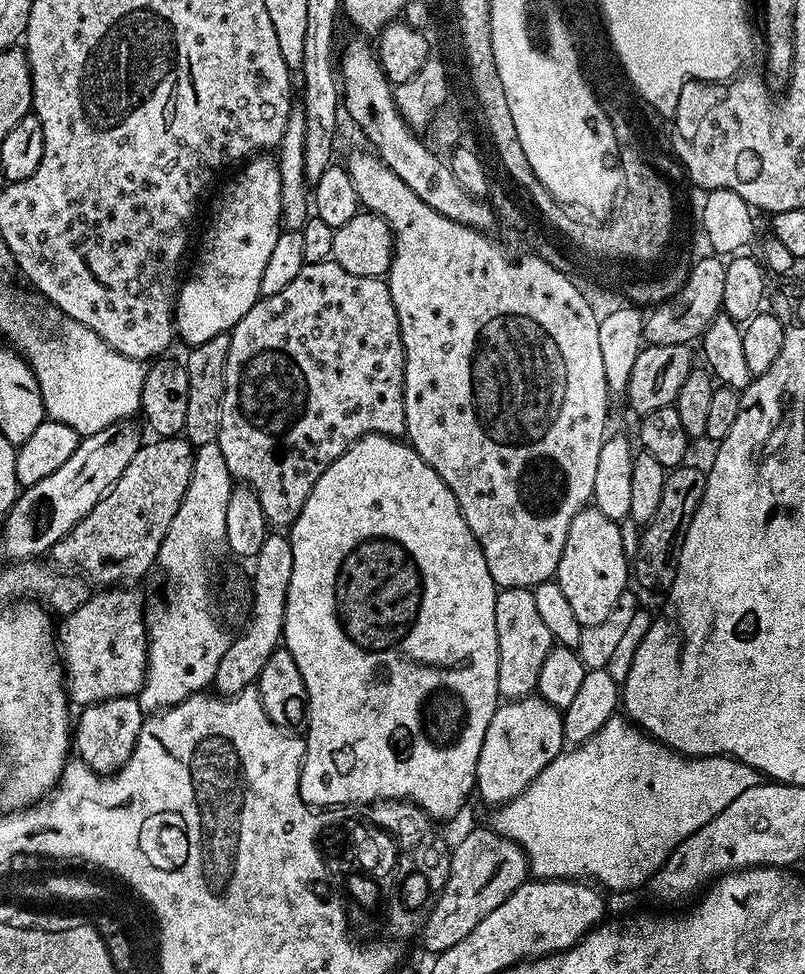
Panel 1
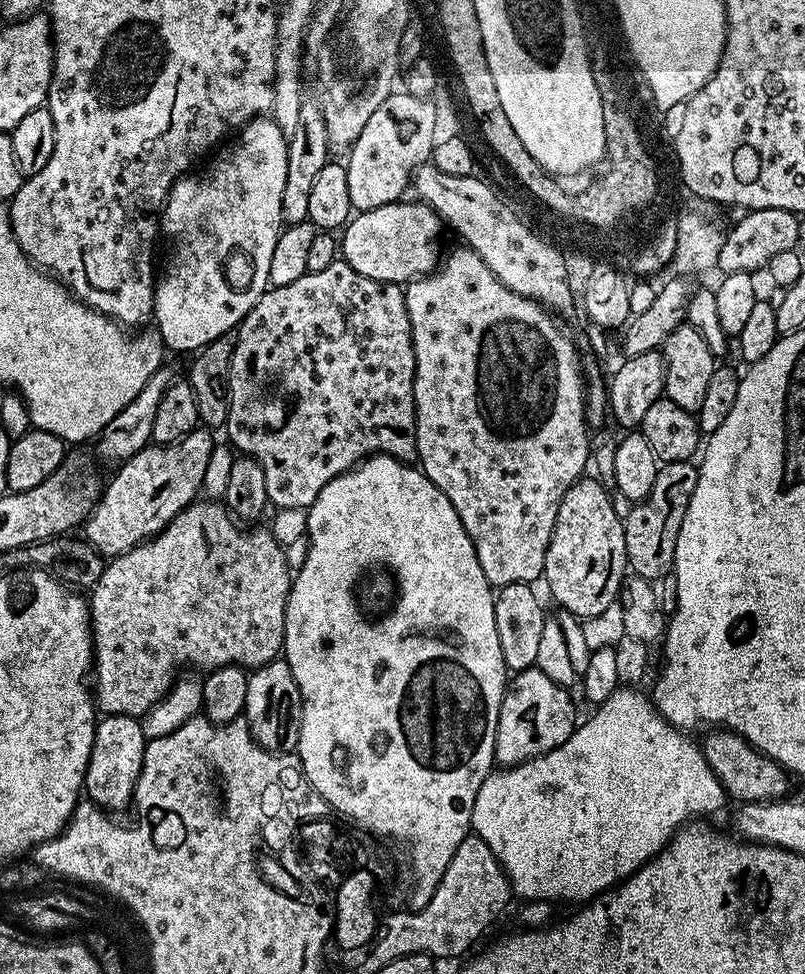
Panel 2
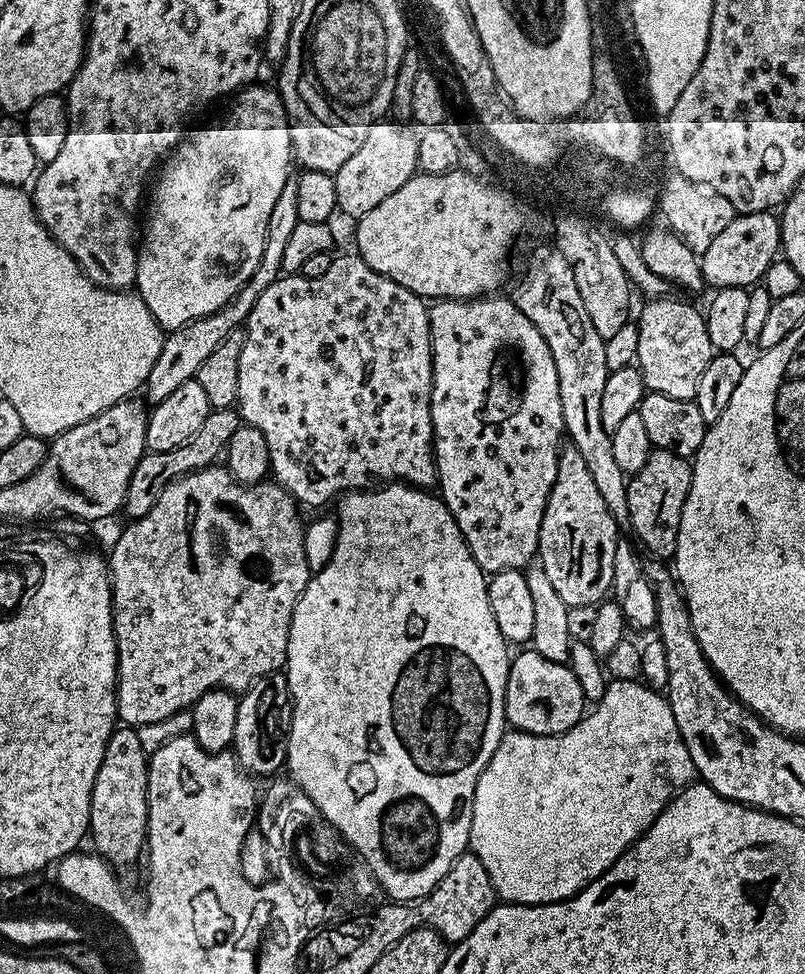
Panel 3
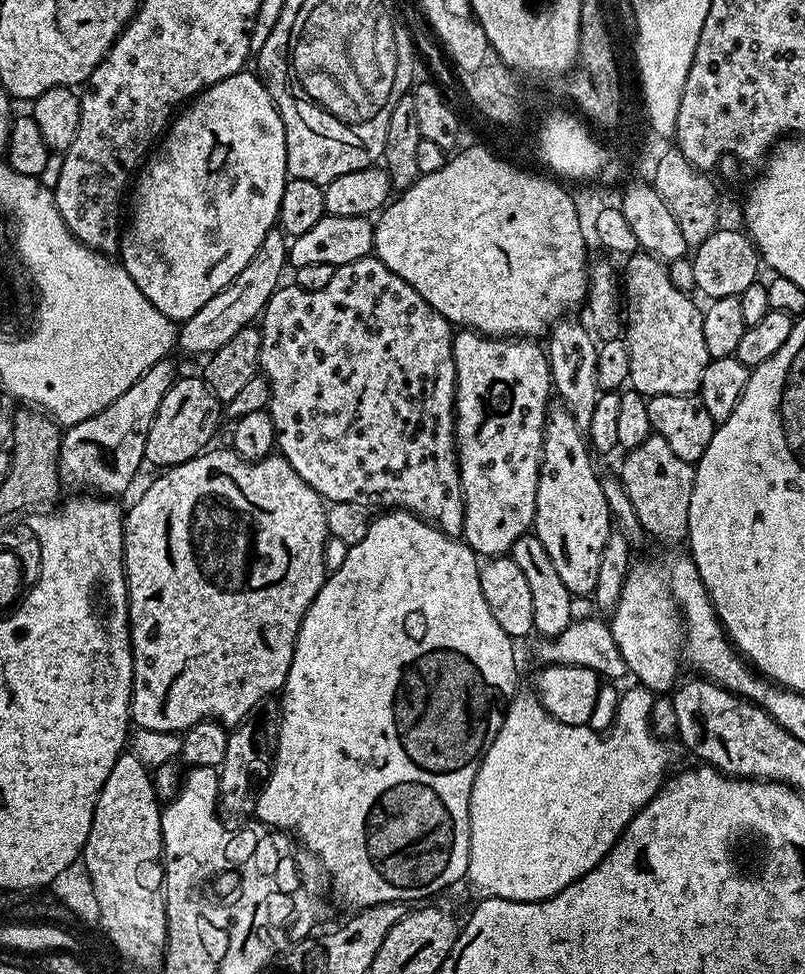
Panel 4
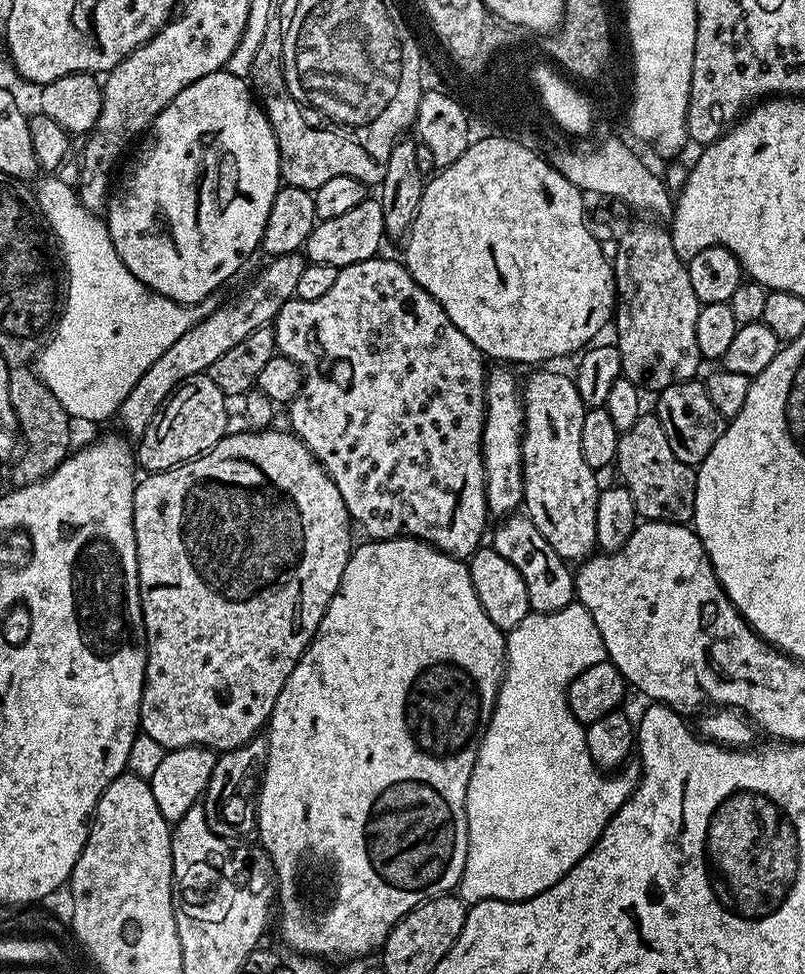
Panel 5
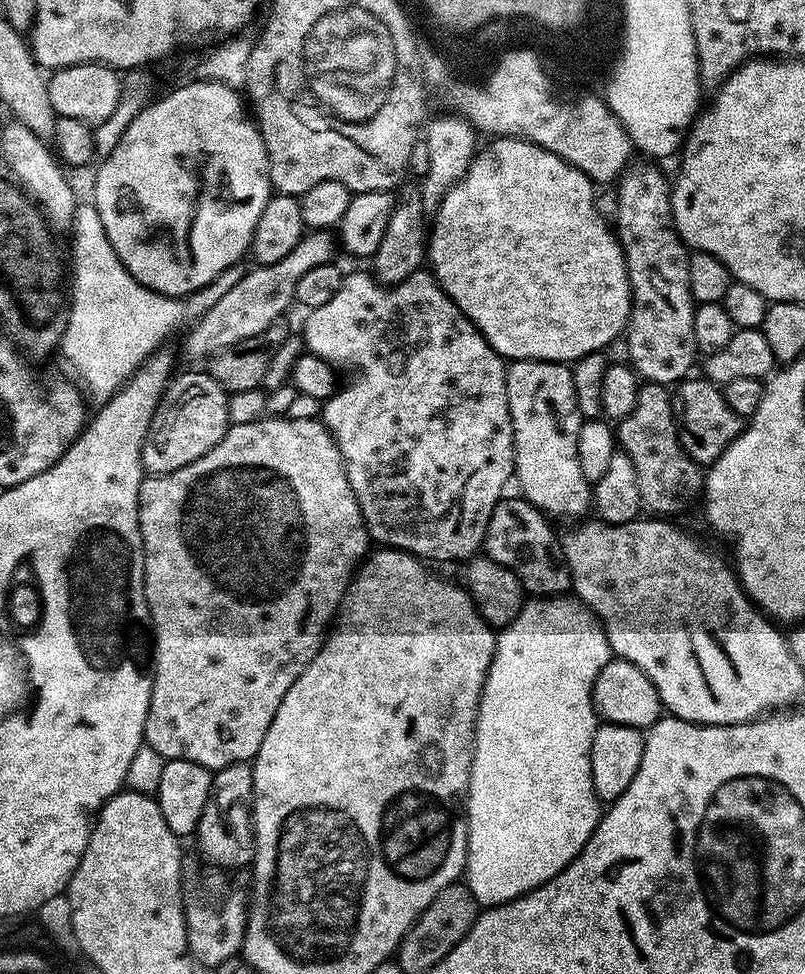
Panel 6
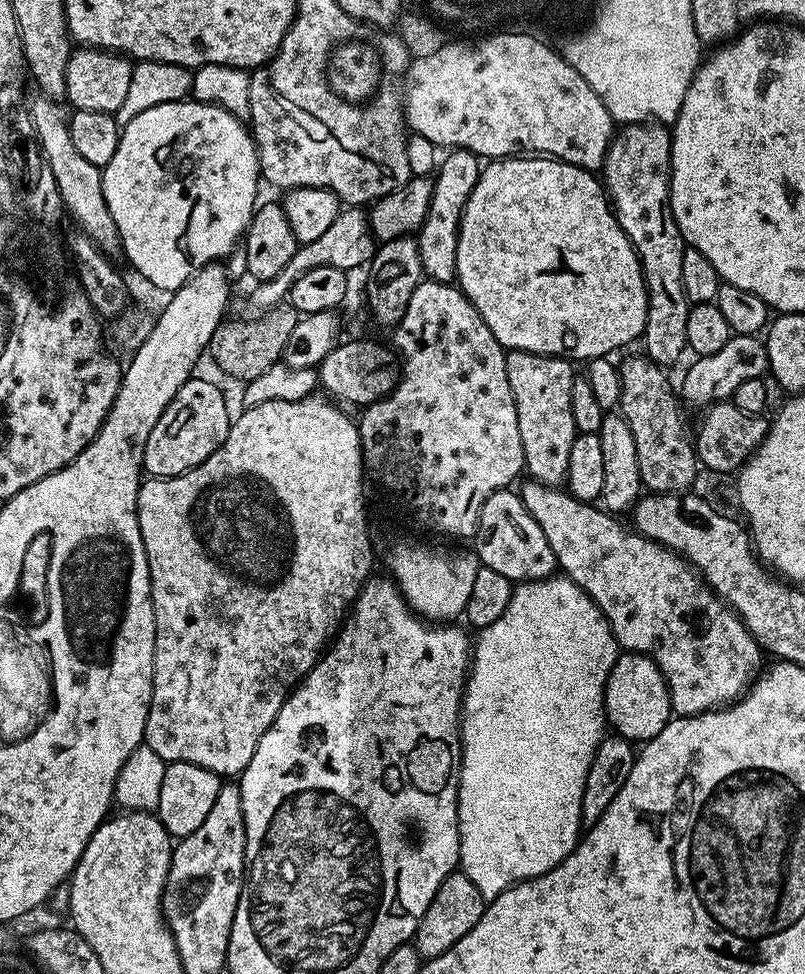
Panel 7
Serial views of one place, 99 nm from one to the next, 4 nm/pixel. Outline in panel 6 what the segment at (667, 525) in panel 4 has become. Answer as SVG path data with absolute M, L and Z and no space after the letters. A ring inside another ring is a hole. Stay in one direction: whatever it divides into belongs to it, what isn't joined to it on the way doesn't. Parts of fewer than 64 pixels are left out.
M641 383L634 410L618 424L618 448L634 462L638 474L638 494L641 505L660 518L672 518L675 512L684 512L702 496L705 473L686 454L674 422L672 392L665 385Z

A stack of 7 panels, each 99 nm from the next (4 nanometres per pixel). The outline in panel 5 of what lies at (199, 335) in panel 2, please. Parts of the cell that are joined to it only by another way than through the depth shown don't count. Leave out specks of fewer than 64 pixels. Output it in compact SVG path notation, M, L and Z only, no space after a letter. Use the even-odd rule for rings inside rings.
M221 70L215 72L214 74L206 74L206 78L198 78L198 82L190 82L190 86L186 86L182 90L182 94L178 94L170 101L166 107L157 114L156 121L151 126L150 137L152 136L152 141L148 144L148 153L141 158L140 161L136 164L136 169L132 172L132 177L128 180L128 185L125 186L121 192L113 191L111 193L108 206L106 209L106 223L108 225L108 233L110 238L114 242L114 250L118 250L118 258L122 258L124 265L130 270L130 274L134 274L138 279L142 281L147 288L152 289L152 291L162 294L166 298L171 300L177 300L179 304L199 304L202 298L209 296L211 292L223 289L225 286L224 283L239 270L240 267L244 264L244 259L251 254L255 248L259 249L261 247L263 238L264 238L264 227L266 226L266 218L270 214L270 206L274 202L276 197L276 191L282 187L282 181L280 179L280 151L278 150L278 142L276 141L276 135L274 130L270 126L268 121L268 116L264 113L263 107L258 103L257 97L254 95L253 89L250 87L249 81L242 77L236 77L234 74L228 72L227 70Z

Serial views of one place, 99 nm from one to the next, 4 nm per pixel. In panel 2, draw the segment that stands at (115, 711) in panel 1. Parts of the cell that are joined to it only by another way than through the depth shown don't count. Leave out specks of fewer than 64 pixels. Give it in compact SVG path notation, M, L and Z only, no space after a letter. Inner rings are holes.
M105 715L97 719L94 746L90 750L90 762L84 771L83 791L91 803L112 814L120 814L116 812L133 803L144 761L145 743L137 717Z

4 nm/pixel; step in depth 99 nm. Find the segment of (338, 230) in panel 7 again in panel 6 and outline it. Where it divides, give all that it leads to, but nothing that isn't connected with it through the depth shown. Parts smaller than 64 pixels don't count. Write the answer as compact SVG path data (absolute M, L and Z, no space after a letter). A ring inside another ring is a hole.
M308 230L298 242L298 246L294 246L294 250L286 254L286 258L278 258L278 262L273 264L253 267L253 272L252 269L245 271L242 282L233 286L219 302L214 302L214 306L210 306L210 310L201 314L187 329L189 332L184 340L185 354L192 360L203 361L224 348L262 334L262 330L266 330L275 320L285 315L283 312L288 307L293 307L302 274L314 270L314 266L333 263L337 259L336 250L338 252L338 240L331 231Z

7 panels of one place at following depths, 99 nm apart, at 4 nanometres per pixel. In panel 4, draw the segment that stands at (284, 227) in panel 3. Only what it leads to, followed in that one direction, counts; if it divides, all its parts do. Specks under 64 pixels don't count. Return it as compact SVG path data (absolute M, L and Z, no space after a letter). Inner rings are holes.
M279 227L271 228L262 238L262 246L246 262L246 266L228 285L198 314L194 314L190 319L183 321L178 328L178 348L184 352L204 352L211 354L226 346L238 330L249 327L253 322L259 321L264 308L270 302L270 298L276 293L277 288L281 287L284 276L284 268L289 267L289 237L285 236Z

